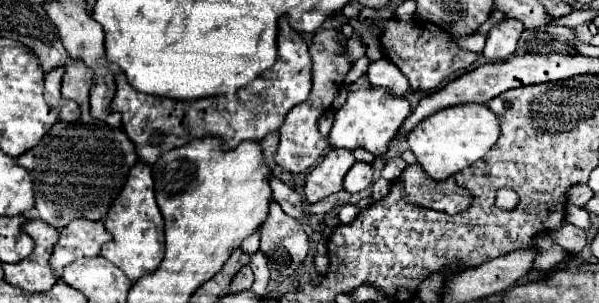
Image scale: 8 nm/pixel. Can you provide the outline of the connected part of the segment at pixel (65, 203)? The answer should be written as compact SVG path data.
M70 61L64 69L66 73L62 77L62 97L80 103L80 121L58 121L38 147L16 159L32 175L38 217L58 231L78 217L90 221L104 219L112 201L126 183L132 165L138 161L136 149L124 131L110 129L90 115L88 93L92 87L92 69L88 69L82 61Z

